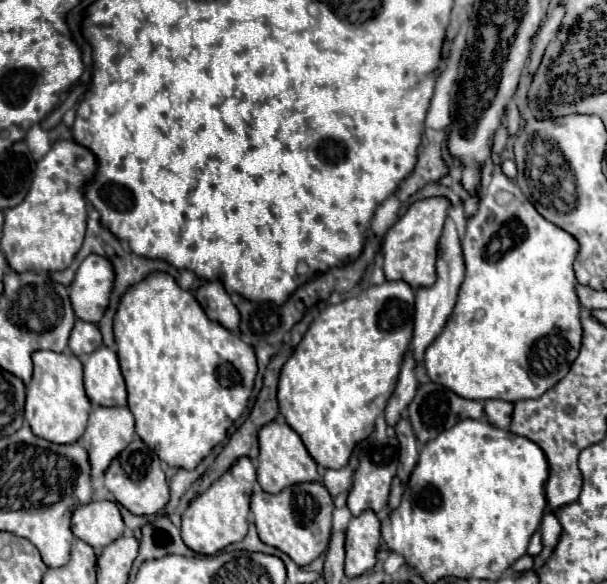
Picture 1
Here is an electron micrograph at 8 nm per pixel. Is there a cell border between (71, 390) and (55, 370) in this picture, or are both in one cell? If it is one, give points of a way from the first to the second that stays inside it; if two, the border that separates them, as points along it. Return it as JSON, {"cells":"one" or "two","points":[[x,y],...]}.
{"cells":"one","points":[[61,381]]}

